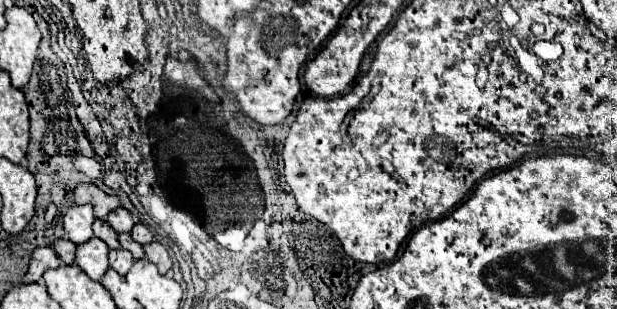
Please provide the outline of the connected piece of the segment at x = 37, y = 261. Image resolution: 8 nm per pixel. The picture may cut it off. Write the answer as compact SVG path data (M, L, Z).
M37 247L33 251L29 271L25 275L25 283L41 283L43 273L47 269L57 269L59 265L61 265L61 259L55 255L55 251L51 247Z

